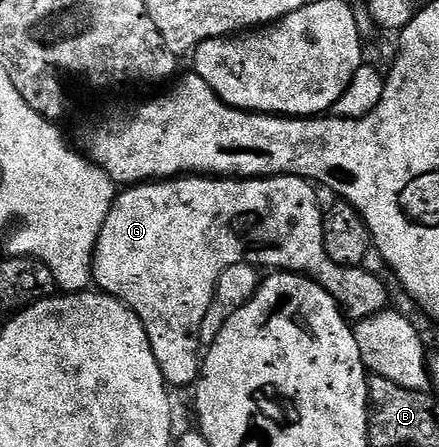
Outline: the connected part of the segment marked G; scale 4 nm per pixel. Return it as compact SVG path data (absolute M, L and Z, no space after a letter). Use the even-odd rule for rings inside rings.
M278 174L275 178L227 178L224 176L178 176L168 180L154 180L144 184L133 184L128 188L122 189L117 197L113 199L113 207L99 232L97 241L97 253L93 255L93 280L98 291L117 298L120 302L125 303L129 309L139 316L147 336L151 340L151 348L155 360L159 364L159 372L163 372L166 383L170 387L189 386L200 379L201 363L203 361L202 344L201 344L201 325L203 316L207 316L207 308L211 308L211 300L215 296L215 288L219 284L219 276L227 272L235 264L243 260L241 254L241 242L249 246L253 242L252 261L258 267L273 266L277 262L276 269L281 272L303 272L305 277L314 278L315 281L327 291L331 297L336 300L337 305L341 308L341 313L354 323L362 322L365 318L373 318L380 314L382 310L390 305L389 290L373 274L368 274L365 268L354 268L352 266L340 266L327 256L327 248L323 244L323 206L317 203L318 191L306 179L296 178L293 174Z

